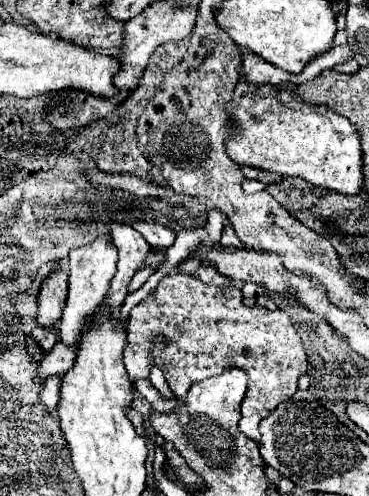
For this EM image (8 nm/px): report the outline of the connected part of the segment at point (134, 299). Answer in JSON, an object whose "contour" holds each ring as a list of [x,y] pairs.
{"contour":[[[138,289],[136,293],[130,293],[128,297],[126,297],[126,301],[124,301],[124,305],[122,305],[122,309],[120,309],[120,313],[122,313],[122,317],[128,317],[130,315],[130,309],[134,307],[134,305],[138,305],[144,297],[148,297],[148,293],[144,293],[142,289]]]}

